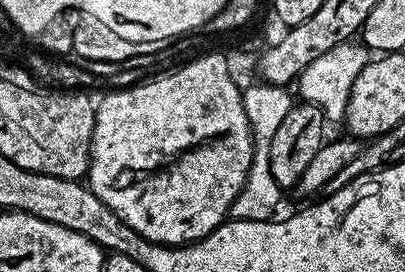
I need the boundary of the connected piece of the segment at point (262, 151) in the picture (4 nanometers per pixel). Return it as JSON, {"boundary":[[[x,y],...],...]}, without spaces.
{"boundary":[[[256,82],[243,89],[242,99],[244,100],[245,115],[248,116],[250,130],[253,132],[254,152],[252,164],[249,166],[249,174],[245,180],[245,187],[237,194],[233,201],[229,215],[235,221],[266,222],[271,221],[282,196],[281,187],[271,170],[271,141],[280,128],[281,121],[288,116],[288,112],[294,105],[294,99],[289,94],[289,89],[283,86],[276,86],[270,83]]]}

